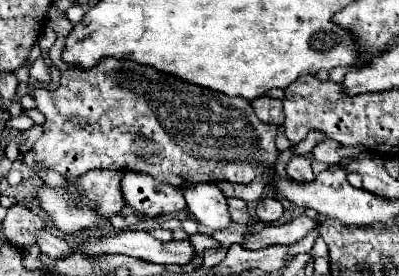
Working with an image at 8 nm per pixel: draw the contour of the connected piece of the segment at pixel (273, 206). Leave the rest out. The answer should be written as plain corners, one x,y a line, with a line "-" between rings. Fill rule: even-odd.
263,197
257,203
257,219
261,223
277,223
283,217
283,205
273,197

